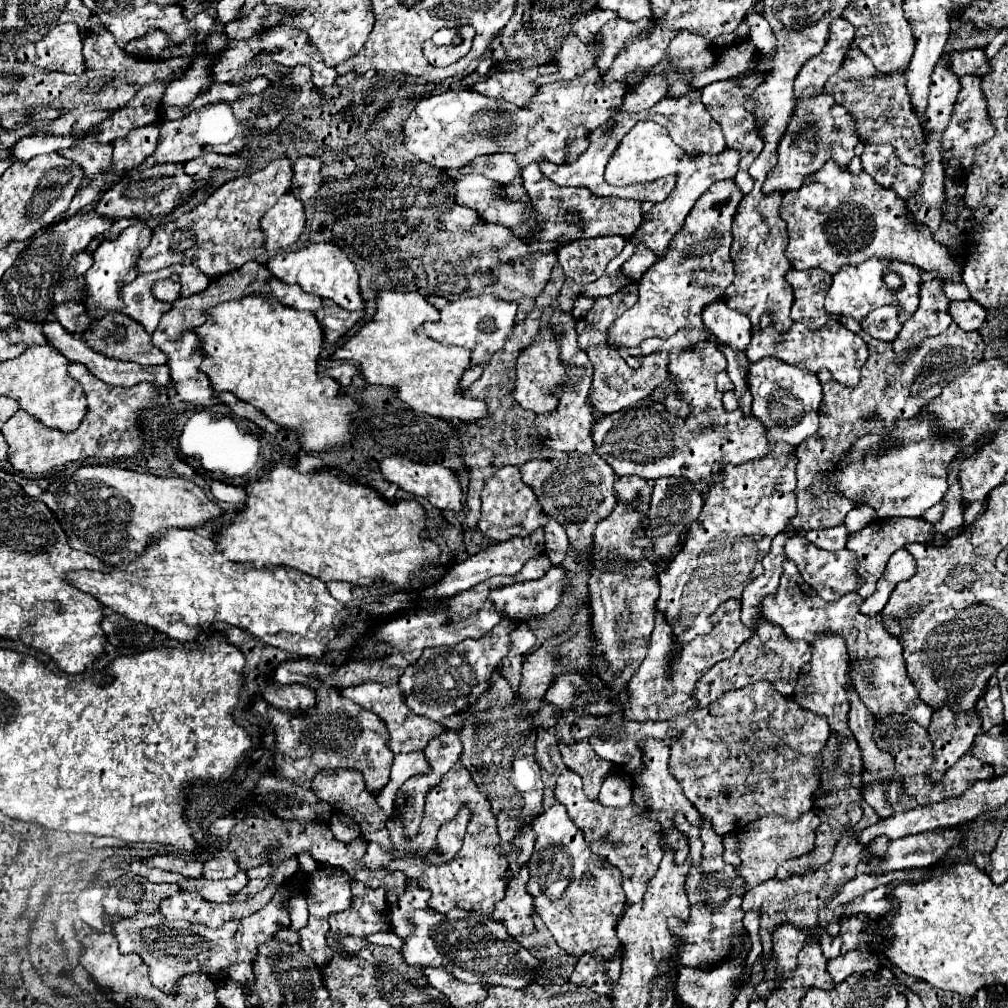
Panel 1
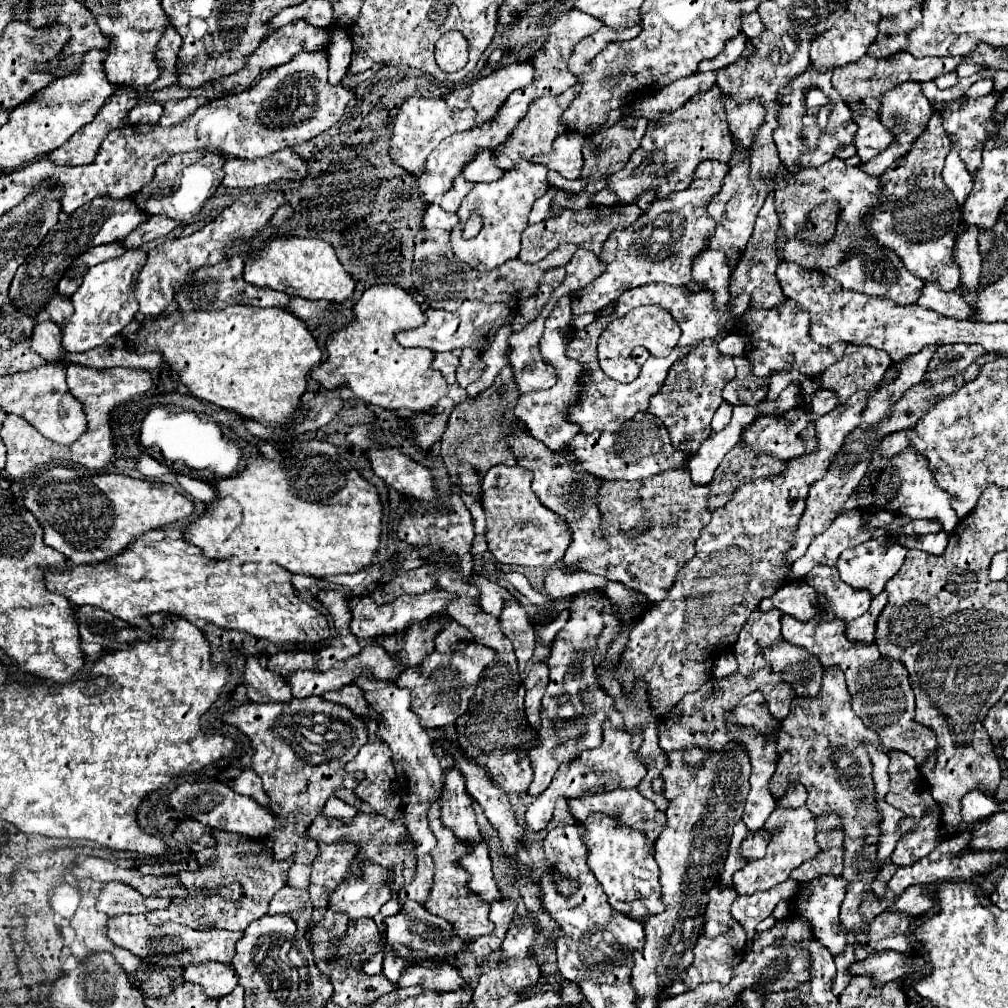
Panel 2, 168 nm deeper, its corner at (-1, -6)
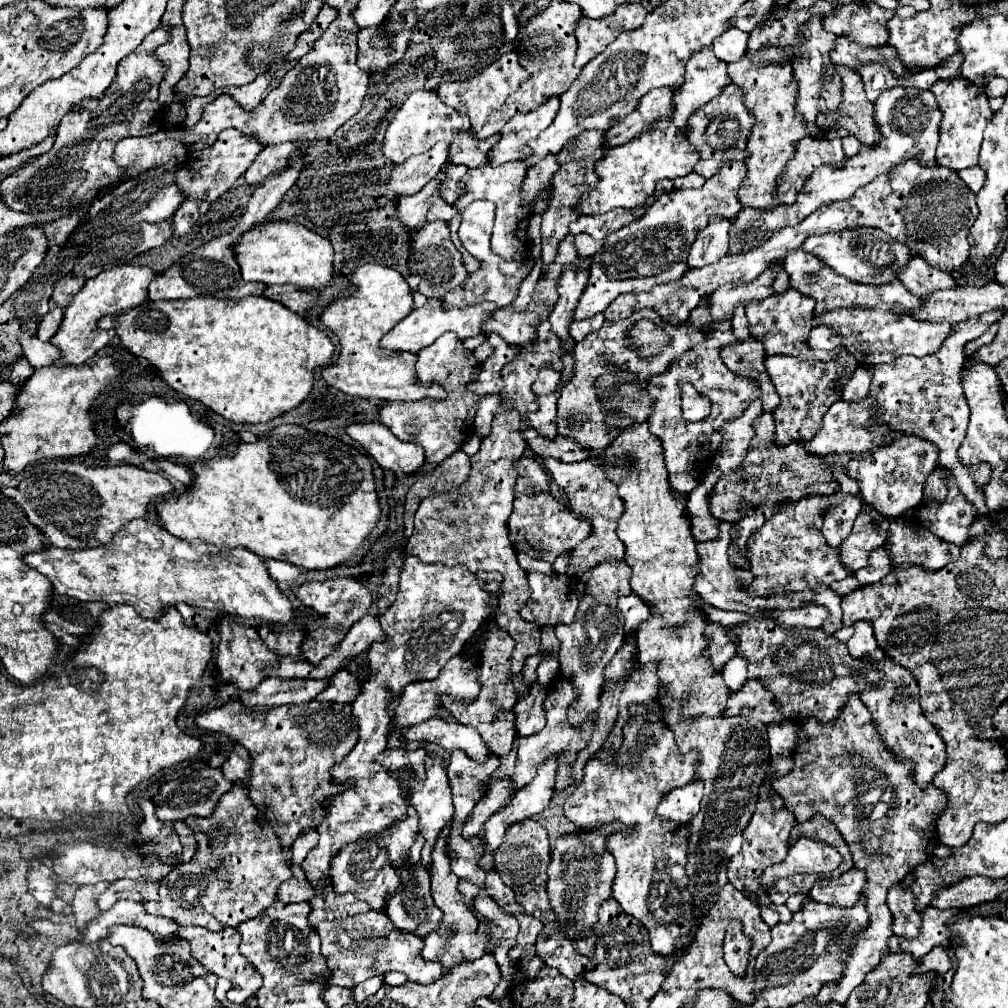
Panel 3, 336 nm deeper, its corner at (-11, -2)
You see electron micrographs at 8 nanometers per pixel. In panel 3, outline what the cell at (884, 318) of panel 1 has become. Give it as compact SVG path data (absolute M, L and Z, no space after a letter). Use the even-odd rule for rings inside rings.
M802 249L788 253L782 265L790 277L790 287L816 301L814 315L818 325L828 325L832 329L838 329L844 339L856 337L858 343L844 343L844 347L854 357L858 357L858 361L864 361L864 365L868 367L890 363L902 355L924 357L928 353L938 351L938 345L942 345L942 341L950 335L950 325L914 321L914 317L910 317L908 313L896 315L892 311L896 303L904 305L906 309L914 309L914 305L918 305L920 301L920 297L914 297L900 281L892 281L886 285L854 283L842 275L836 275L824 261ZM856 305L866 309L854 309Z

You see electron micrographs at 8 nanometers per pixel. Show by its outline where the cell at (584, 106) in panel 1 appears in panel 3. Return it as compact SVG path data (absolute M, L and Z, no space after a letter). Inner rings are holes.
M552 97L546 105L540 105L534 113L526 115L514 115L502 129L500 141L490 149L488 161L490 165L498 167L508 161L518 161L522 157L530 155L530 149L526 141L538 137L556 117L560 99Z

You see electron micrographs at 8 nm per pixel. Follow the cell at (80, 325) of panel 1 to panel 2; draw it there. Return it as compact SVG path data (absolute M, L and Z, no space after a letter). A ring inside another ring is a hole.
M54 295L48 305L46 305L46 311L50 313L50 319L58 325L62 325L70 315L72 315L72 303L68 297L62 297L62 295Z

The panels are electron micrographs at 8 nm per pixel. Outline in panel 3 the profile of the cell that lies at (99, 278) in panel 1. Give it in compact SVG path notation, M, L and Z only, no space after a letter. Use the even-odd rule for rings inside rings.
M122 265L104 271L102 275L88 279L86 285L76 293L76 297L70 301L70 305L64 309L62 323L58 327L58 333L50 339L52 345L60 349L60 357L56 359L56 365L80 365L86 359L94 357L102 347L108 345L108 341L116 335L112 329L104 331L98 329L98 319L110 313L120 313L126 309L132 309L148 299L148 285L154 279L154 273L150 267L138 267L138 265Z

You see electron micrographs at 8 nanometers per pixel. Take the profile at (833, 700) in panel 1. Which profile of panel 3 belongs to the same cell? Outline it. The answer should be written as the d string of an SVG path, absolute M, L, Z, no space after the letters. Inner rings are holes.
M854 697L850 705L846 705L846 713L838 717L834 725L818 725L818 721L804 721L798 727L798 747L794 751L794 769L792 773L774 779L772 787L778 791L778 795L784 799L784 805L788 811L794 813L798 823L810 821L810 817L822 815L826 817L844 837L848 843L852 857L854 857L854 867L866 871L866 885L864 885L864 895L866 895L866 909L870 913L870 923L868 927L854 937L852 949L842 953L842 959L848 963L848 969L838 981L838 985L824 985L824 989L818 993L816 1001L818 1005L826 1005L830 1001L844 1005L848 995L864 981L866 973L870 973L884 955L888 955L888 939L894 935L892 933L892 913L886 905L886 895L888 889L898 885L902 877L918 865L918 861L926 861L932 857L934 847L938 845L938 835L934 831L934 811L946 805L948 795L936 789L934 785L928 785L926 791L914 785L910 777L910 761L894 761L890 753L884 749L878 733L874 733L874 725L870 721L870 713L866 705L862 705L860 697Z

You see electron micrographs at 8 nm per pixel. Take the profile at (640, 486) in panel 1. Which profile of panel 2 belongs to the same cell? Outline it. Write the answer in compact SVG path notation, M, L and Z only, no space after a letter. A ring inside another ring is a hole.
M674 469L668 473L658 473L656 477L640 479L640 481L606 481L600 487L600 507L604 513L604 531L608 533L610 549L608 553L602 553L600 557L592 557L592 561L584 561L584 565L578 565L576 569L568 569L562 565L564 571L592 571L596 575L602 575L610 581L618 581L626 585L628 589L644 593L650 601L660 601L666 597L666 591L672 587L672 581L676 579L676 573L682 569L690 557L694 557L694 543L696 537L700 537L700 529L708 525L712 511L708 509L708 497L710 497L710 485L694 485L690 479L688 469ZM648 523L648 529L642 531L636 537L630 537L628 533L636 527Z

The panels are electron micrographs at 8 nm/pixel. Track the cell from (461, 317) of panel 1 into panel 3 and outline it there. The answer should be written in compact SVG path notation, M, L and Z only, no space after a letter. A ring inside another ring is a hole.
M428 299L428 303L416 311L412 311L410 315L406 315L392 331L388 331L382 341L380 341L380 347L384 349L390 349L390 351L408 351L408 353L418 353L420 349L432 345L442 333L446 331L454 331L458 333L460 339L466 339L466 337L474 337L478 333L482 333L480 325L482 321L486 321L486 317L490 317L490 313L494 311L494 305L492 303L478 303L478 305L468 305L468 307L454 307L454 309L440 309L440 301L438 299Z

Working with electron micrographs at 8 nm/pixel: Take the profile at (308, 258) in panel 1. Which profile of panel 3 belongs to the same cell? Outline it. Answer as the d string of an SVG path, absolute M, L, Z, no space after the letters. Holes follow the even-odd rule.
M268 219L264 223L256 223L250 231L236 239L232 251L246 281L258 281L264 285L290 283L300 289L320 291L332 279L334 249L330 241L294 221Z

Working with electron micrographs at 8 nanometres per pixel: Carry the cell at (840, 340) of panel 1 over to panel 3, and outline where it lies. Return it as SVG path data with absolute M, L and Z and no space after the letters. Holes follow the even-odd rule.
M788 289L786 293L774 293L762 301L752 301L746 305L748 329L750 335L764 343L766 355L790 355L790 357L818 357L828 359L834 353L822 353L806 347L806 333L812 329L812 315L814 315L814 301L810 297L802 297L796 289Z

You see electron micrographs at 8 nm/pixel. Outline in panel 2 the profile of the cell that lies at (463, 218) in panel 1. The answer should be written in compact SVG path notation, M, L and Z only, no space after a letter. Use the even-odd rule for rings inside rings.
M430 205L426 215L424 215L424 227L426 229L446 229L452 231L458 225L458 215L456 213L448 213L444 209L440 209L440 205Z

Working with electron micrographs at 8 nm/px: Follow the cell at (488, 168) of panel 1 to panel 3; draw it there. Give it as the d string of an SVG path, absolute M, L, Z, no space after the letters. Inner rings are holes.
M462 131L462 133L454 135L448 161L452 165L466 165L470 169L478 167L478 165L488 165L488 161L486 161L488 149L492 149L498 143L498 137L500 135L492 135L488 139L478 139L476 135Z

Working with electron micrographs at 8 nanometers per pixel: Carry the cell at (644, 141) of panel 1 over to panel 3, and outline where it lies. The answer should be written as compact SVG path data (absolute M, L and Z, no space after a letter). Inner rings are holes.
M744 161L726 163L714 177L706 179L700 189L674 191L658 197L646 215L616 233L610 233L602 249L592 257L588 285L574 309L574 321L602 313L618 295L650 291L654 285L678 281L688 271L686 257L698 231L710 219L710 213L726 213L734 219L742 209L738 189L746 177Z

